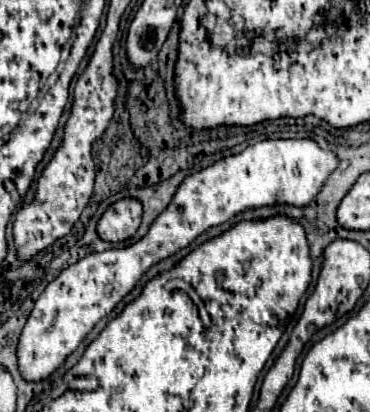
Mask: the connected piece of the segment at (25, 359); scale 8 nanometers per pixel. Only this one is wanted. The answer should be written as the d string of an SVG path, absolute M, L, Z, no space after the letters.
M264 140L254 146L248 146L244 152L236 156L228 156L196 174L186 176L180 188L176 190L170 206L152 222L144 238L140 238L136 244L130 244L126 248L110 248L104 252L88 254L76 264L68 266L56 280L52 280L46 286L46 290L36 300L20 334L20 342L16 348L20 376L28 382L40 382L46 380L50 374L54 374L64 364L64 360L78 348L78 344L86 338L86 334L94 328L94 324L104 316L108 316L116 308L116 304L120 304L124 296L132 292L132 288L142 278L142 274L150 270L150 266L158 264L164 258L174 256L178 250L186 248L192 240L196 240L202 232L206 232L212 226L220 226L228 222L240 212L272 206L272 204L290 204L298 208L308 206L310 200L320 192L322 184L326 182L326 176L334 168L338 168L336 154L322 150L314 140Z

